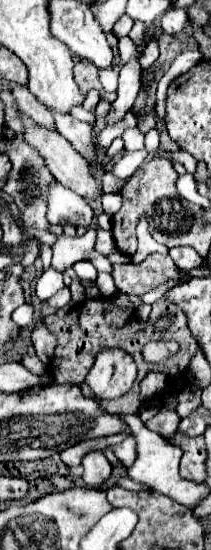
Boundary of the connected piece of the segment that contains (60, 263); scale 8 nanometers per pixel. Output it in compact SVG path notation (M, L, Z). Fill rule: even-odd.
M88 228L86 234L82 236L58 236L58 242L54 244L54 258L52 258L52 266L60 272L64 272L66 268L74 266L74 262L80 262L84 258L88 258L98 272L106 272L112 274L112 262L98 254L94 250L94 242L96 242L96 230Z

